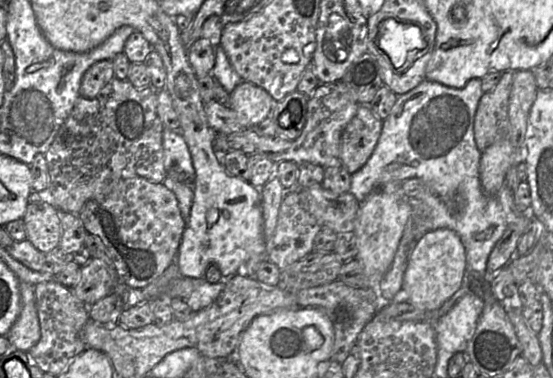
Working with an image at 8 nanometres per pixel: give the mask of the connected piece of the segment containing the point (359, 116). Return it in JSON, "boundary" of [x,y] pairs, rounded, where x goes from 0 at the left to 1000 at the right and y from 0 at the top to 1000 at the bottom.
{"boundary":[[[653,278],[624,336],[615,370],[615,421],[633,460],[653,447],[673,410],[691,347],[693,317],[684,312],[667,278]]]}

